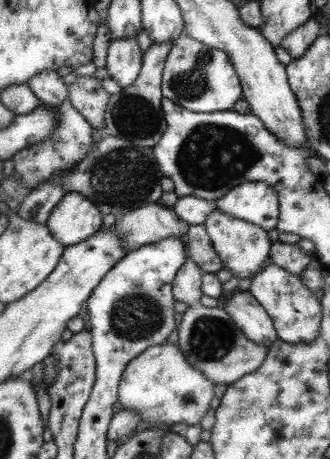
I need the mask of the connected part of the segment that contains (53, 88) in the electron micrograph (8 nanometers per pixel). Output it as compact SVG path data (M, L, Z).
M42 71L27 83L44 105L59 105L69 99L68 86L56 71Z

